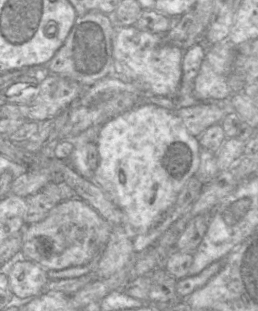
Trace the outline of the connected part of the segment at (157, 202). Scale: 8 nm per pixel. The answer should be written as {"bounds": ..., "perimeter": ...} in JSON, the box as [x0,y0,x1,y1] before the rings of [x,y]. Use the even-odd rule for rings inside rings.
{"bounds":[93,104,200,234],"perimeter":[[[137,104],[105,122],[97,138],[99,164],[93,171],[98,184],[123,211],[132,234],[146,234],[177,199],[200,164],[198,138],[191,135],[175,111]]]}

